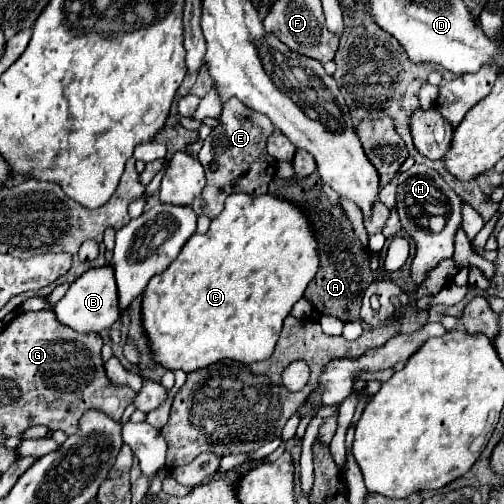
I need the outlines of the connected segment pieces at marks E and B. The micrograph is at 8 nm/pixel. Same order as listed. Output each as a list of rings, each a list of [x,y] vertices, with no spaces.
[[[229,100],[223,104],[223,114],[219,118],[219,126],[213,128],[211,136],[203,140],[203,146],[197,154],[199,162],[205,168],[207,186],[199,198],[193,200],[191,208],[197,216],[205,214],[209,218],[215,218],[221,214],[225,198],[235,192],[245,194],[265,194],[269,188],[269,182],[275,176],[275,160],[267,154],[267,138],[273,134],[273,124],[261,116],[259,112],[253,112],[245,108],[239,100]]]
[[[91,268],[81,278],[77,278],[69,286],[67,294],[55,304],[55,316],[61,324],[73,328],[75,332],[101,334],[103,330],[109,330],[119,320],[119,296],[113,268]]]

